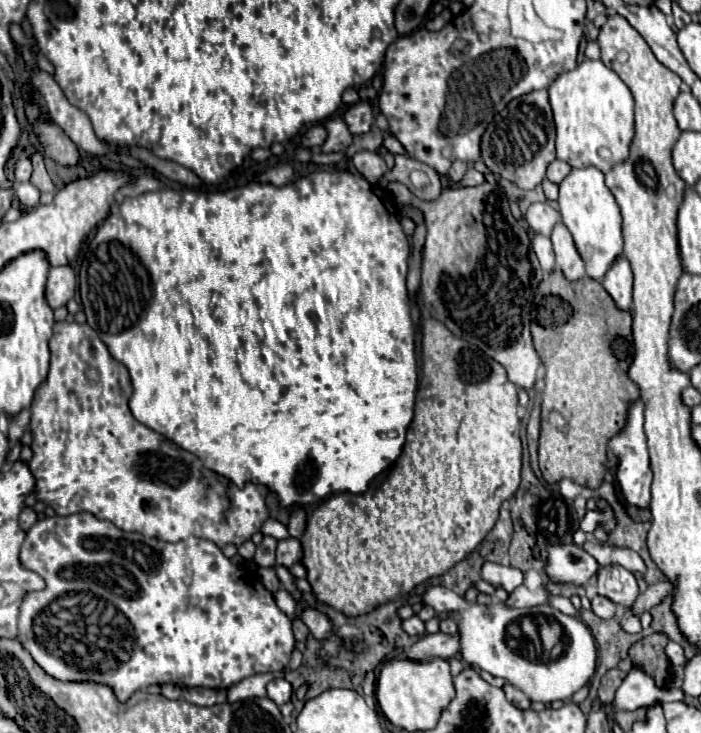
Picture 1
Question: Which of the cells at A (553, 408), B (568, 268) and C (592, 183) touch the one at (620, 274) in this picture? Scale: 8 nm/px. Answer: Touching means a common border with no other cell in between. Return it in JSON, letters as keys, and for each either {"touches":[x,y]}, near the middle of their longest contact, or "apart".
{"A":{"touches":[612,298]},"B":"apart","C":{"touches":[609,266]}}

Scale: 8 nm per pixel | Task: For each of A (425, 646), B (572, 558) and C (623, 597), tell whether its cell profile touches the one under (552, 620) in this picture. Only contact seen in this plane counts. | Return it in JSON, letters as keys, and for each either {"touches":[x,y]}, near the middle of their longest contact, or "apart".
{"A":{"touches":[459,642]},"B":"apart","C":"apart"}

